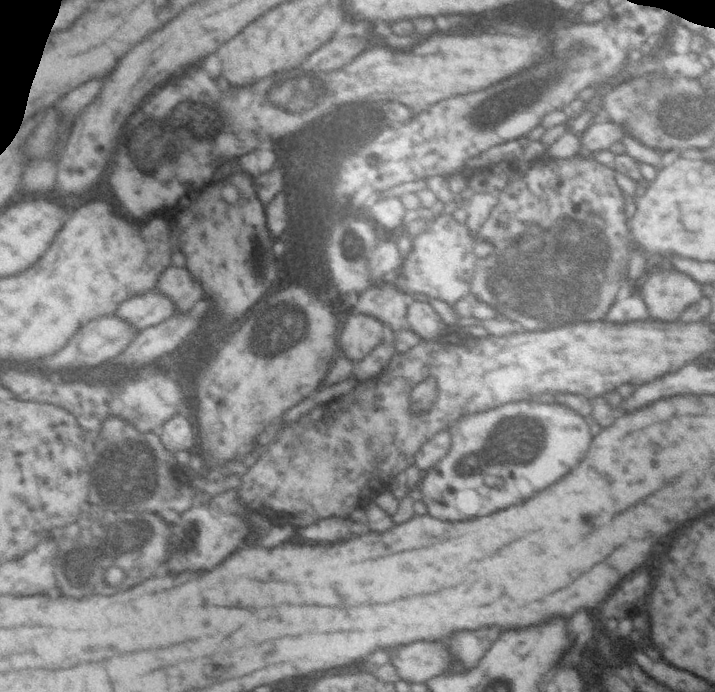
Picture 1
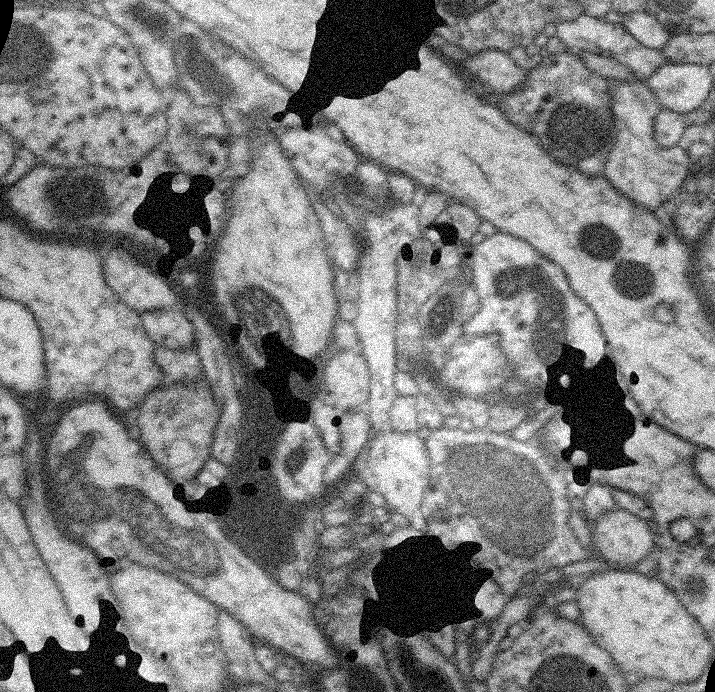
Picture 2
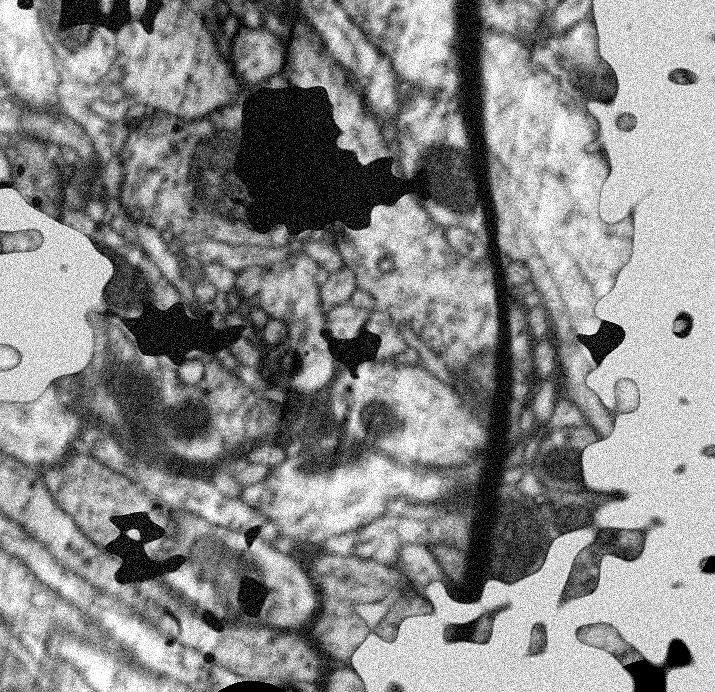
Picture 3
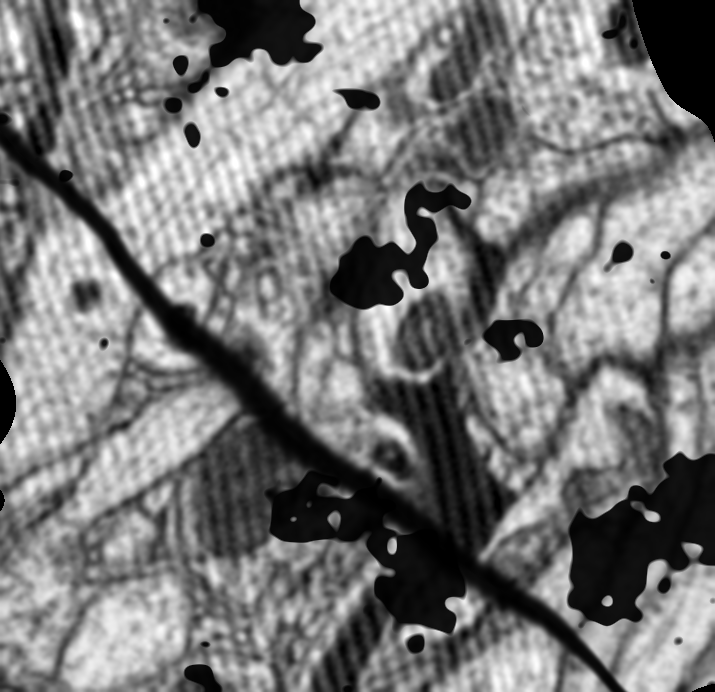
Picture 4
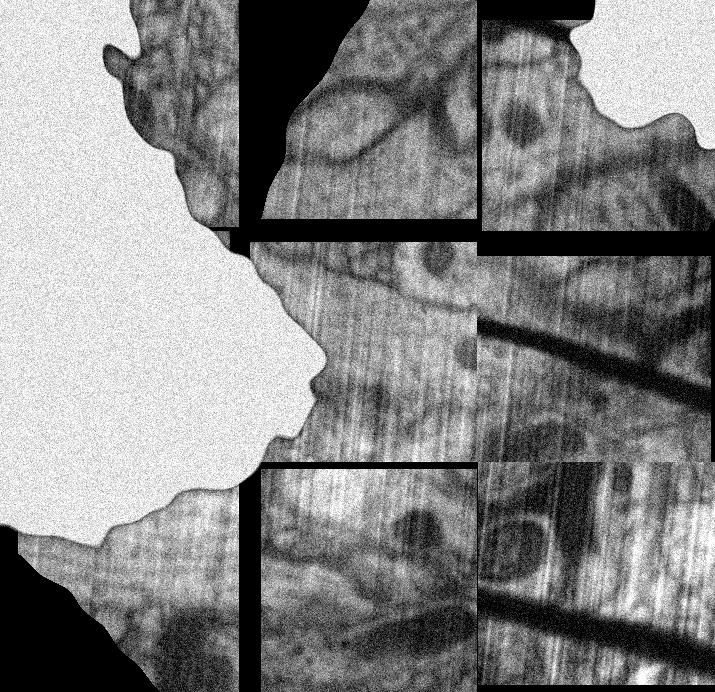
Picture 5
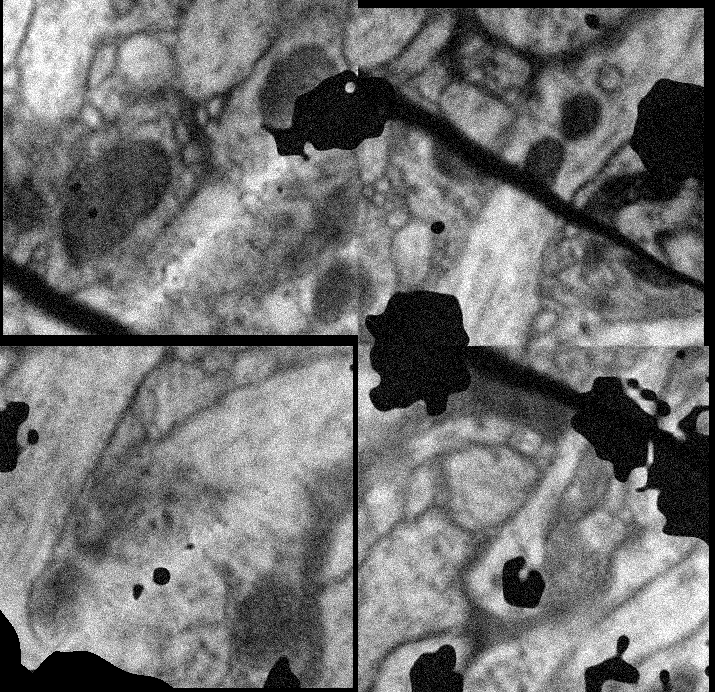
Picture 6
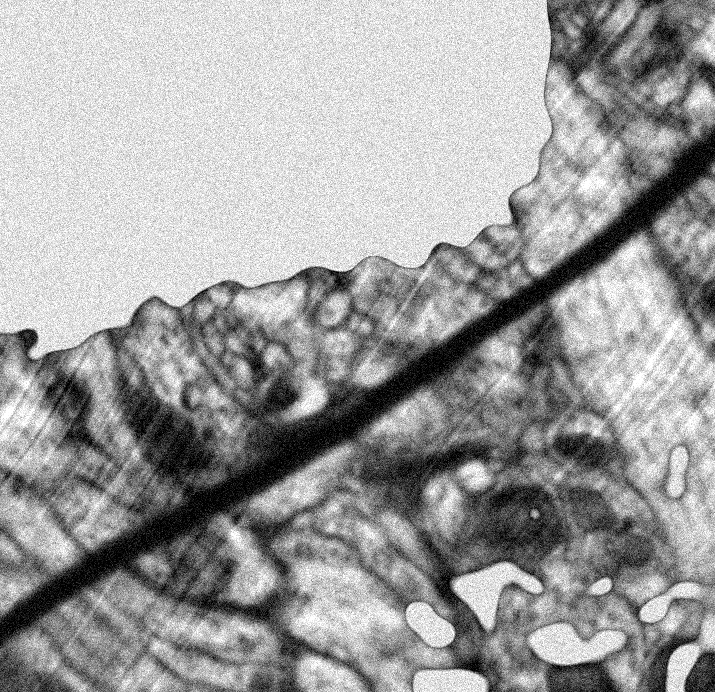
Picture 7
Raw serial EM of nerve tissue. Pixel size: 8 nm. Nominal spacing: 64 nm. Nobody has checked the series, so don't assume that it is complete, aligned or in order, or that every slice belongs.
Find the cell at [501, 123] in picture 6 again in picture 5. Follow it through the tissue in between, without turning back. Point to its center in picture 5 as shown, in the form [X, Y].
[451, 439]

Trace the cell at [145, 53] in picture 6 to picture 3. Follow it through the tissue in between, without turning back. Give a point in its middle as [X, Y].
[256, 52]

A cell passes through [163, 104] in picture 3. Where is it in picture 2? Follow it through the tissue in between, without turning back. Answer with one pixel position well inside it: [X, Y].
[649, 634]

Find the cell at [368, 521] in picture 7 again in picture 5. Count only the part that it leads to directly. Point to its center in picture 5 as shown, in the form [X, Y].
[665, 272]

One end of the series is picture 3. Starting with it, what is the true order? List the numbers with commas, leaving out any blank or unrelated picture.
3, 7, 1, 4, 5, 2, 6

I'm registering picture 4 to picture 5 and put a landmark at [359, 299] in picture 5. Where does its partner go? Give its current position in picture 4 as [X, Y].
[200, 223]

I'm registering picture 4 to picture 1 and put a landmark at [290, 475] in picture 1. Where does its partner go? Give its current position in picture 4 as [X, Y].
[337, 215]

